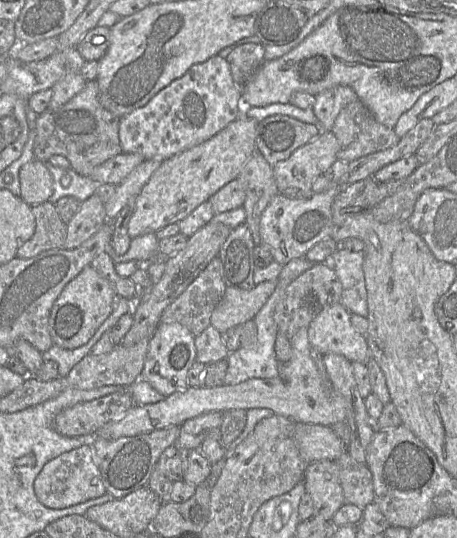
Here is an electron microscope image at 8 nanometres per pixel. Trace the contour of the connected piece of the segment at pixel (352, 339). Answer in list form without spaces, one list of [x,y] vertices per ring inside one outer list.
[[[339,302],[325,307],[308,326],[309,343],[312,349],[320,354],[335,353],[344,356],[351,362],[367,365],[371,356],[365,336],[357,332],[351,322],[351,313]]]

